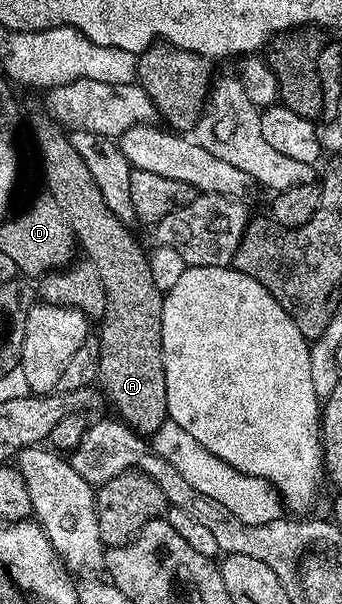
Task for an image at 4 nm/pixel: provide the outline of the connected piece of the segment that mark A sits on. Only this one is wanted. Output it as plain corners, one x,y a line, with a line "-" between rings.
31,100
27,104
25,104
25,112
29,114
29,126
31,128
31,132
33,134
33,138
35,140
35,144
37,146
37,150
40,154
39,158
41,160
41,170
43,172
43,180
45,182
46,193
53,198
55,202
57,202
57,206
61,207
61,212
65,214
66,220
70,224
70,228
73,230
75,234
76,243
78,247
84,250
84,257
92,263
95,270
97,270
97,274
99,274
99,278
101,278
101,283
103,284
103,288
105,290
105,308
104,312
99,318
99,323
101,323
101,328
99,333
97,333
97,339
99,342
99,374
97,377
98,387
101,389
103,387
102,395
105,397
107,395
107,400
109,403
115,407
114,415
118,417
118,419
122,420
127,427
131,428
133,431
138,432
140,436
144,438
150,438
157,429
161,427
163,423
169,419
167,415
167,391
165,390
165,366
163,365
163,339
161,338
161,318
163,317
163,298
164,293
157,290
156,282
153,281
152,271
149,270
148,264
148,255
146,251
142,250
140,244
137,242
136,238
129,232
128,228
130,228
124,221
119,220
115,215
111,213
107,205
105,204
105,200
101,197
101,192
96,186
95,181
93,181
92,174
89,173
89,170
86,169
85,162
82,161
81,156
77,154
75,149
71,144
70,137
66,134
62,125
56,123
54,119
47,113
46,107
39,101
39,103

